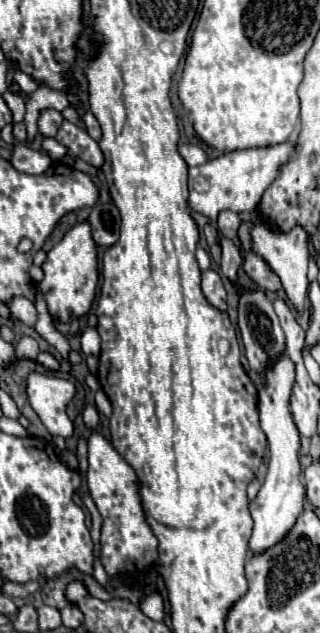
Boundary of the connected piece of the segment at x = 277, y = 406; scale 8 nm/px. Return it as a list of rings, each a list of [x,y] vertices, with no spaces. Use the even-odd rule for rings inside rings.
[[[282,352],[274,362],[270,362],[264,372],[264,386],[258,390],[258,410],[260,410],[260,426],[268,438],[270,446],[270,464],[266,472],[266,480],[256,496],[256,500],[250,502],[250,514],[254,520],[254,532],[250,538],[252,552],[264,552],[264,548],[270,548],[292,528],[296,522],[296,516],[302,512],[304,506],[304,484],[300,482],[300,432],[294,424],[292,412],[290,412],[290,396],[294,390],[294,378],[296,378],[296,364],[290,360],[288,352]]]

